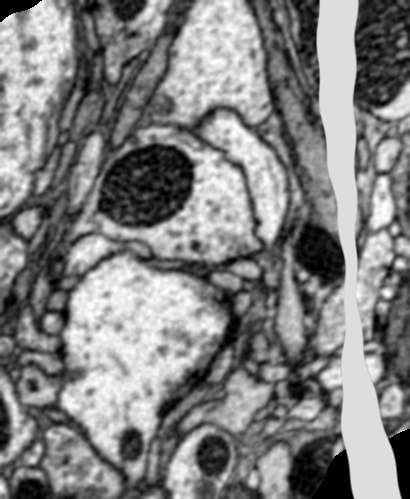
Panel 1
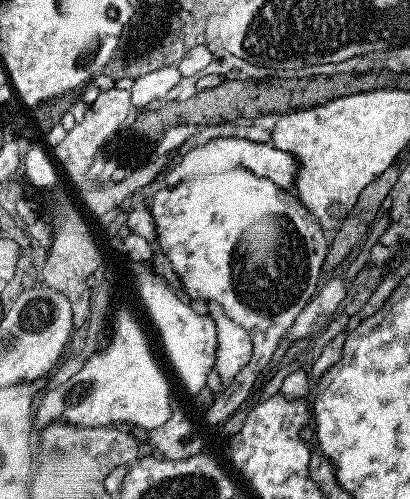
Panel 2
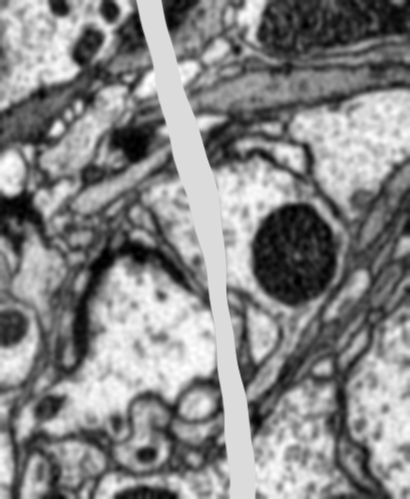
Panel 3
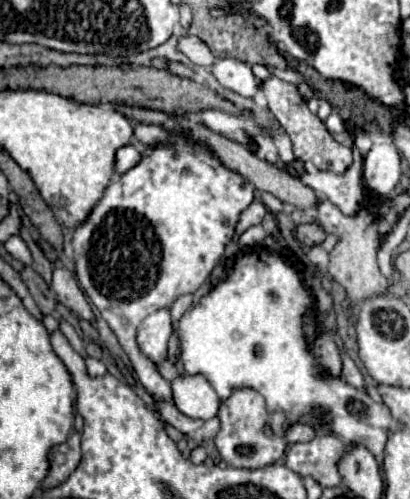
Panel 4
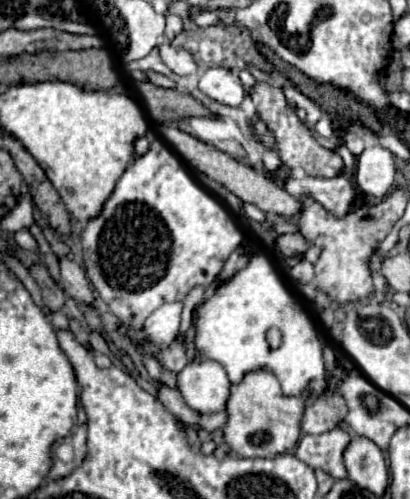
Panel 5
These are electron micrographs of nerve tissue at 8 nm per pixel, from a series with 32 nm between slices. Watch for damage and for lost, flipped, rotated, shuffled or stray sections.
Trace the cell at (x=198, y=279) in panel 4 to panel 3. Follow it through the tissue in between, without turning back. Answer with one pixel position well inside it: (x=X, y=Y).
(x=265, y=233)

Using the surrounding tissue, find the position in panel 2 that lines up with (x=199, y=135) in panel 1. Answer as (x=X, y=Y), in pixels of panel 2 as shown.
(x=291, y=192)

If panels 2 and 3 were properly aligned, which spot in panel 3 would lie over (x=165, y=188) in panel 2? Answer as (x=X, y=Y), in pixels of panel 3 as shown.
(x=161, y=183)

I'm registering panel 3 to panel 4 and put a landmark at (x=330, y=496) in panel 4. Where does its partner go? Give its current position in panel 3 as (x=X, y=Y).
(x=68, y=498)

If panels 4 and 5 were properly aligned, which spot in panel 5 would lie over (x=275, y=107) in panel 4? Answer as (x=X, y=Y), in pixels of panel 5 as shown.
(x=265, y=115)

